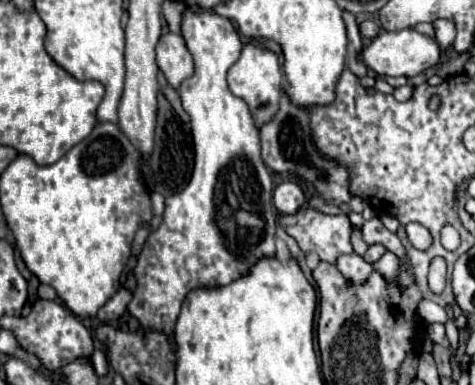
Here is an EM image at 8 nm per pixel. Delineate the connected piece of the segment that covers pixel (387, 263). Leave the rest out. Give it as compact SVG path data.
M385 252L377 262L375 262L375 270L383 272L385 276L393 276L397 272L399 266L399 258L393 252Z

